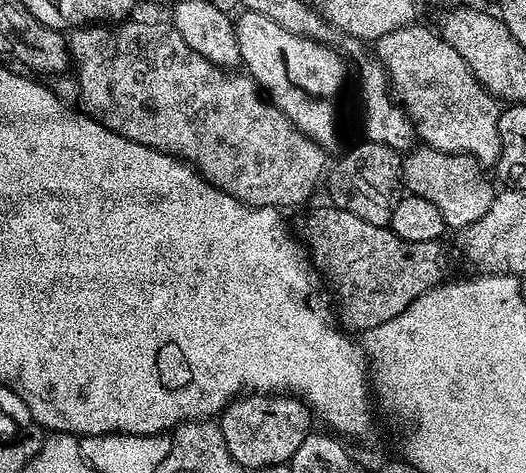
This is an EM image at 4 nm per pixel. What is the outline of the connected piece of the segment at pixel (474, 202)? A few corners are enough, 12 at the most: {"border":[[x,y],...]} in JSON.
{"border":[[416,147],[402,185],[449,230],[478,223],[497,195],[470,153]]}

